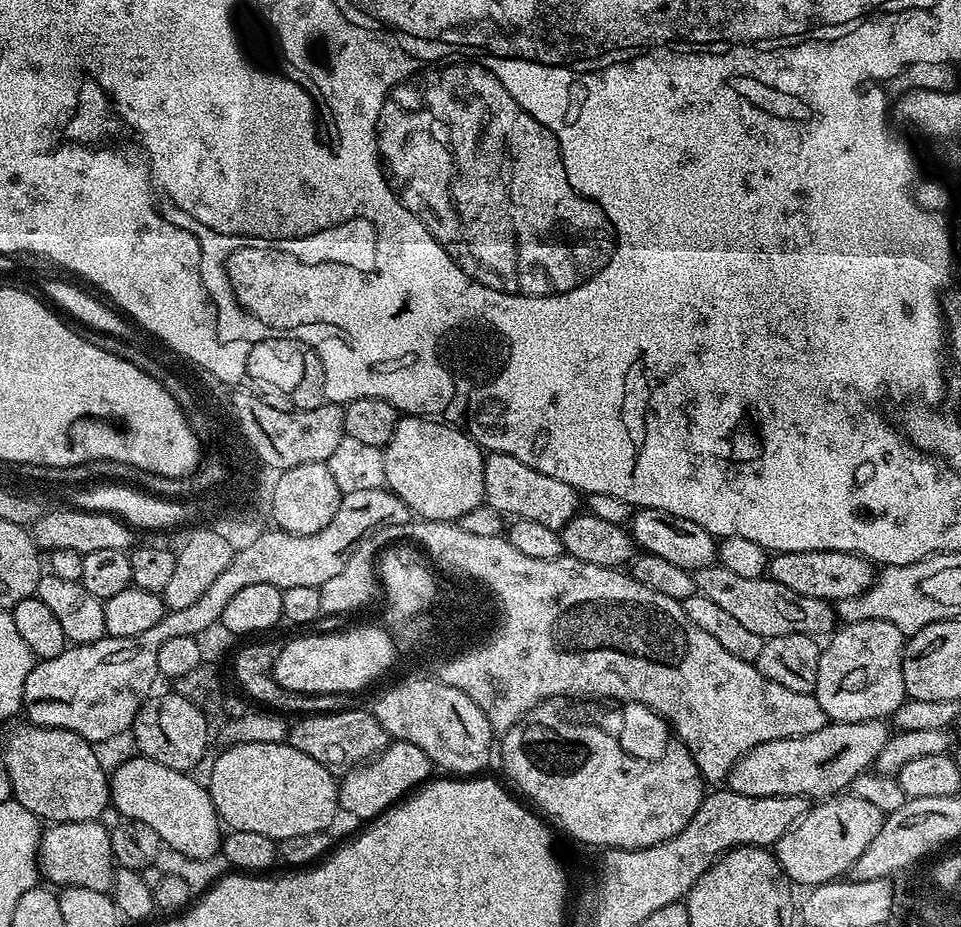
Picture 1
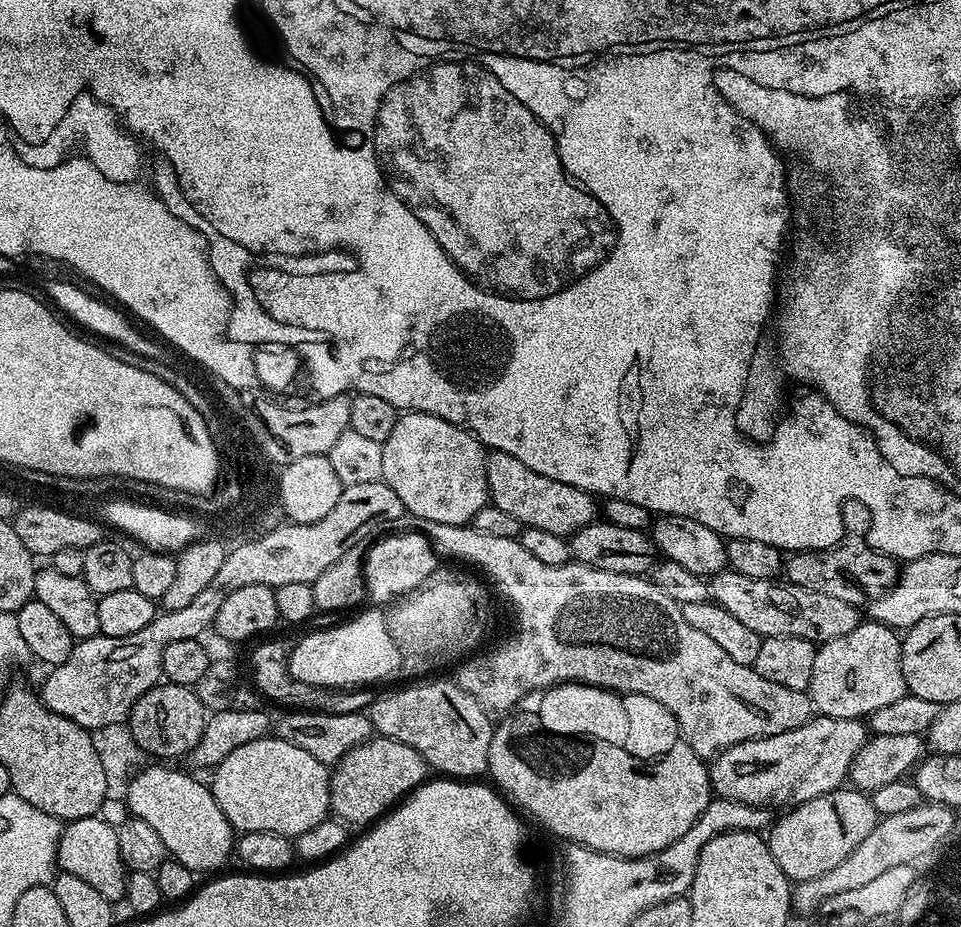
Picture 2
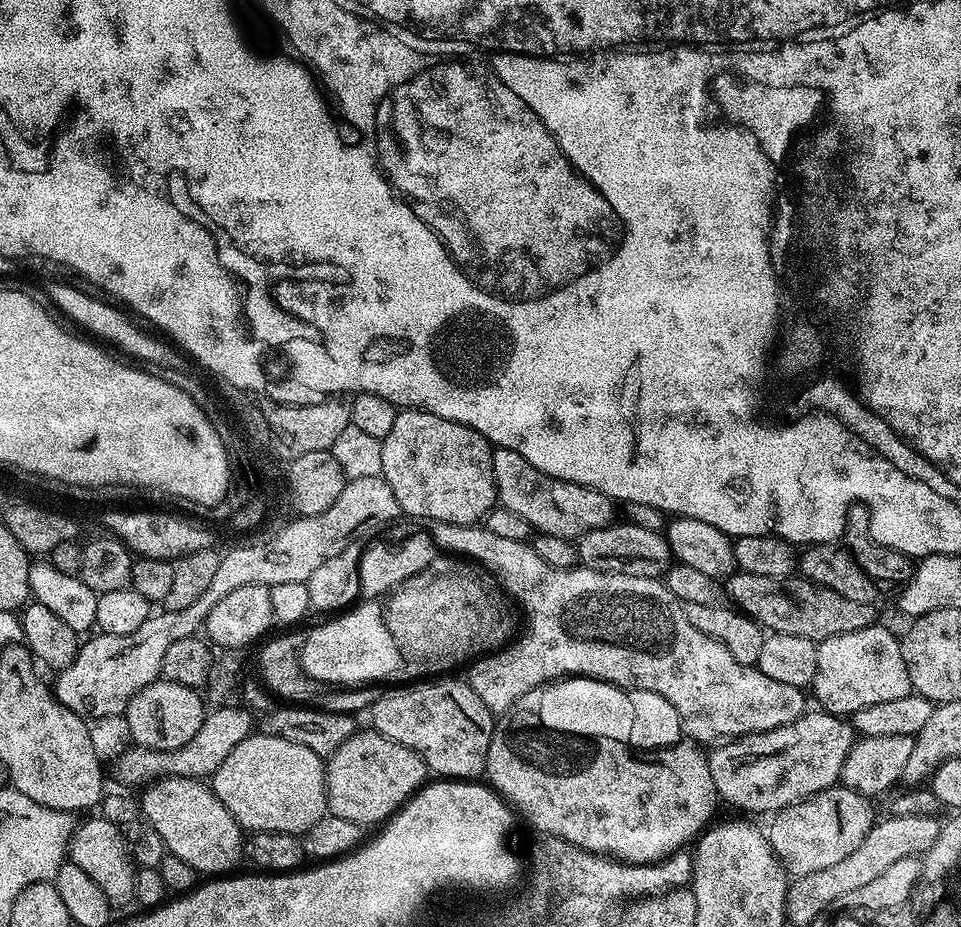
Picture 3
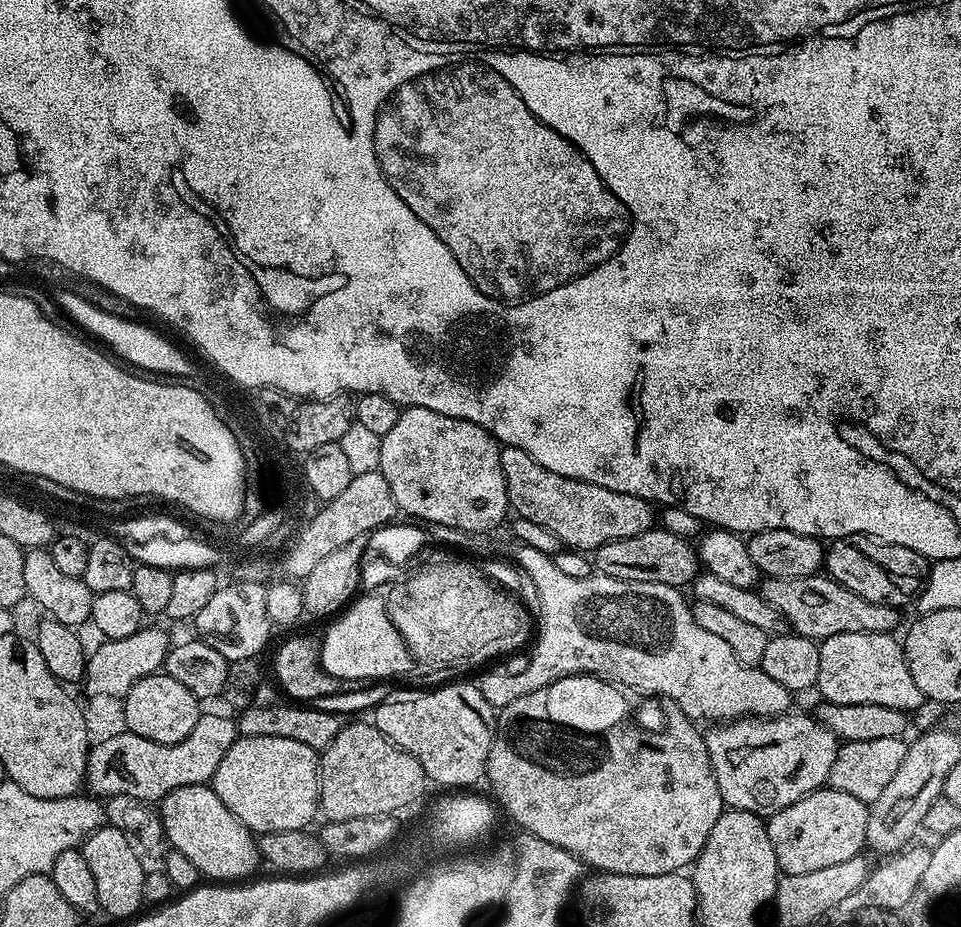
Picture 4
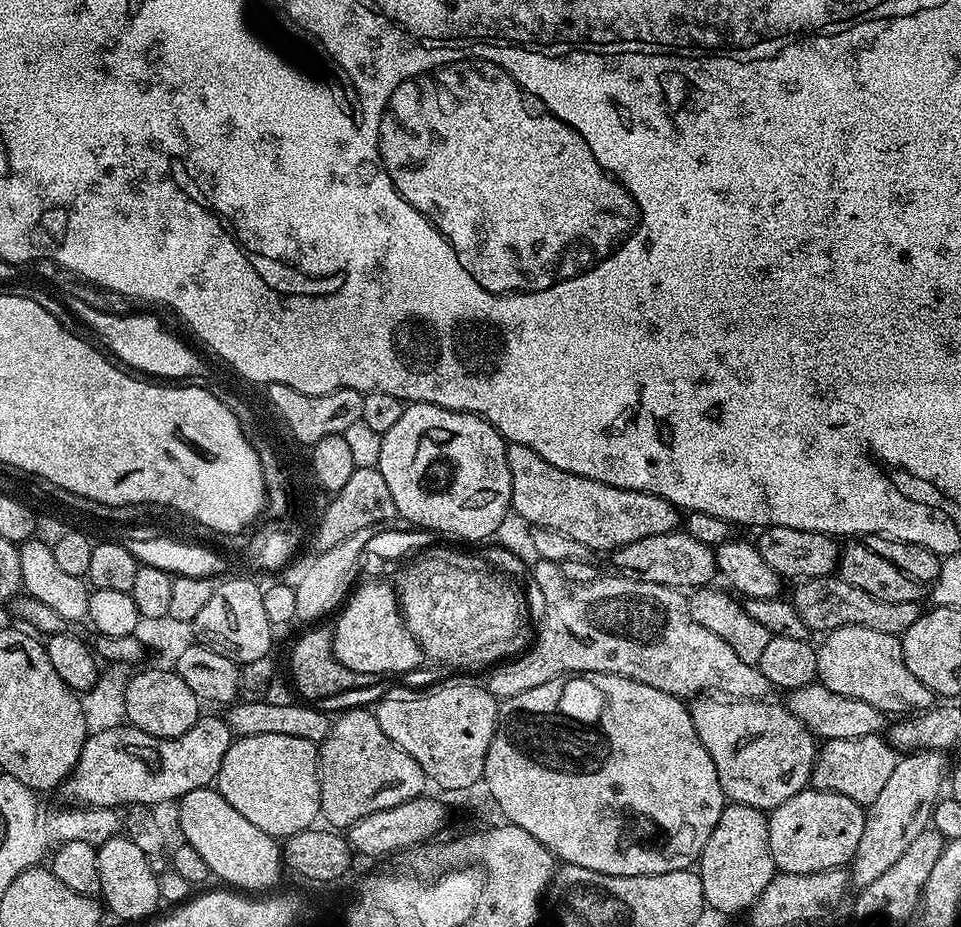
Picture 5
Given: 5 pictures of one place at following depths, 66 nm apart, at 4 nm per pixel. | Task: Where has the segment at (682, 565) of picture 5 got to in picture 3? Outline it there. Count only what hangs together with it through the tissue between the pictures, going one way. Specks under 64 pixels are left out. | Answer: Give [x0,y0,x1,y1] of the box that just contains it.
[580,522,674,580]

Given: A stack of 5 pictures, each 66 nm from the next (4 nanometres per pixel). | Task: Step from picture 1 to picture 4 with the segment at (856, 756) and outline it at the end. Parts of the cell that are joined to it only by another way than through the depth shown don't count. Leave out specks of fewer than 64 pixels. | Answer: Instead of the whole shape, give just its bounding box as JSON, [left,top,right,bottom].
[704,715,840,818]

